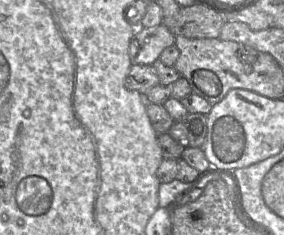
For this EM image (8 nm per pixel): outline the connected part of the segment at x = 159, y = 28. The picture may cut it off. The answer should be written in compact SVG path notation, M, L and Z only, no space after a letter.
M163 24L145 28L137 27L134 38L138 42L133 64L153 65L161 52L174 44L175 35Z

